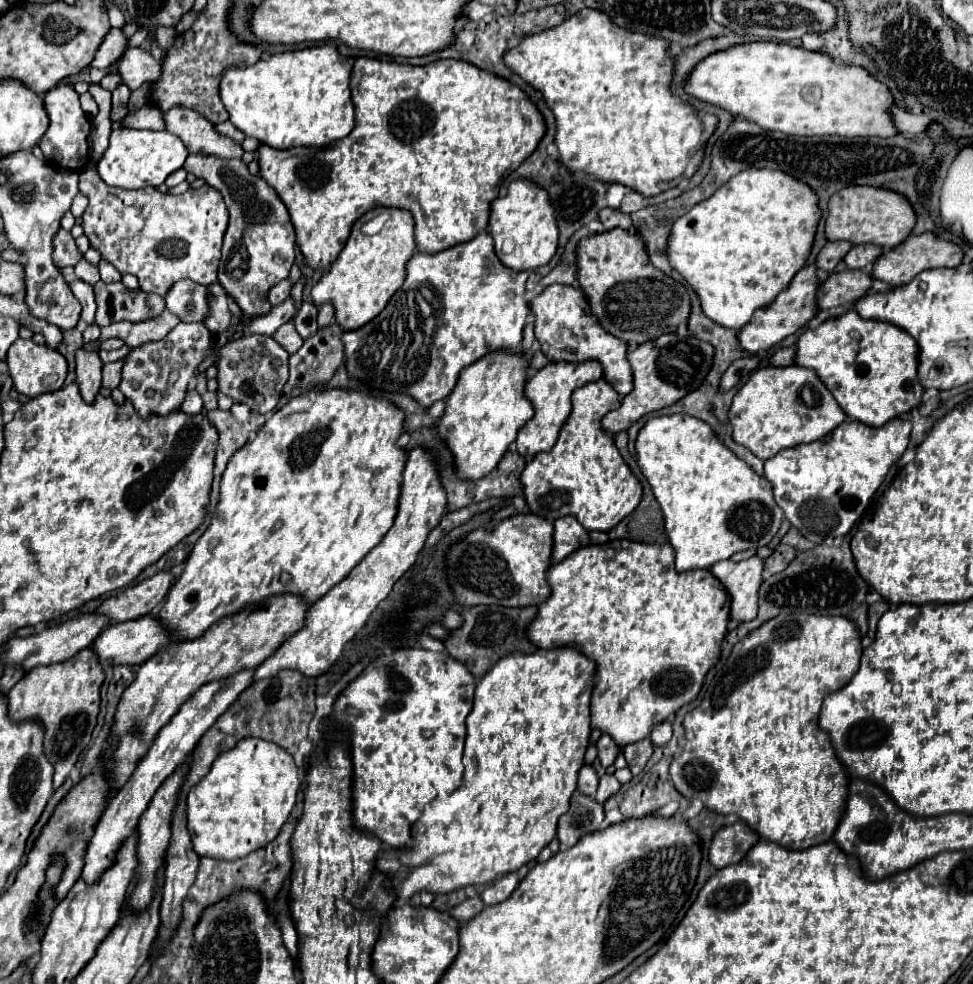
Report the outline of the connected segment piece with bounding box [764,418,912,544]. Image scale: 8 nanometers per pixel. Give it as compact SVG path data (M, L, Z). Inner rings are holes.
M894 418L880 428L862 424L860 420L846 420L822 440L780 450L774 458L766 460L764 476L774 486L776 504L784 510L786 520L794 528L798 528L804 538L816 544L822 544L828 536L832 538L846 536L866 512L872 496L876 494L880 484L886 480L890 468L904 454L910 440L910 430L912 430L912 424L906 418Z

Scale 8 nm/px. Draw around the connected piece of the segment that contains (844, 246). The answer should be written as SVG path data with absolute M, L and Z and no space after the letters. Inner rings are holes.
M826 242L826 246L820 250L816 258L816 266L820 270L834 270L836 264L846 256L846 252L852 248L850 242ZM840 256L840 258L838 258Z

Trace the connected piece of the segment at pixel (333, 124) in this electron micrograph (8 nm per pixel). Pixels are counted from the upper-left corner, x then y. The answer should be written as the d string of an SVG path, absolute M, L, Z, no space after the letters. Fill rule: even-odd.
M322 44L304 50L280 52L246 68L230 68L222 78L220 96L230 114L230 122L246 136L258 138L260 142L278 150L288 150L296 146L324 148L330 142L348 136L354 128L350 74L352 64L338 52L336 44Z

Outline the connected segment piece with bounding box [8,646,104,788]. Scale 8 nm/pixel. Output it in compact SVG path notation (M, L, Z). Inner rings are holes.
M88 646L70 658L70 662L58 662L58 666L38 666L38 670L30 670L30 674L24 674L24 678L8 692L12 720L34 718L44 726L44 750L54 766L54 788L64 782L80 752L90 742L100 708L102 682L104 670L94 654L94 648Z

